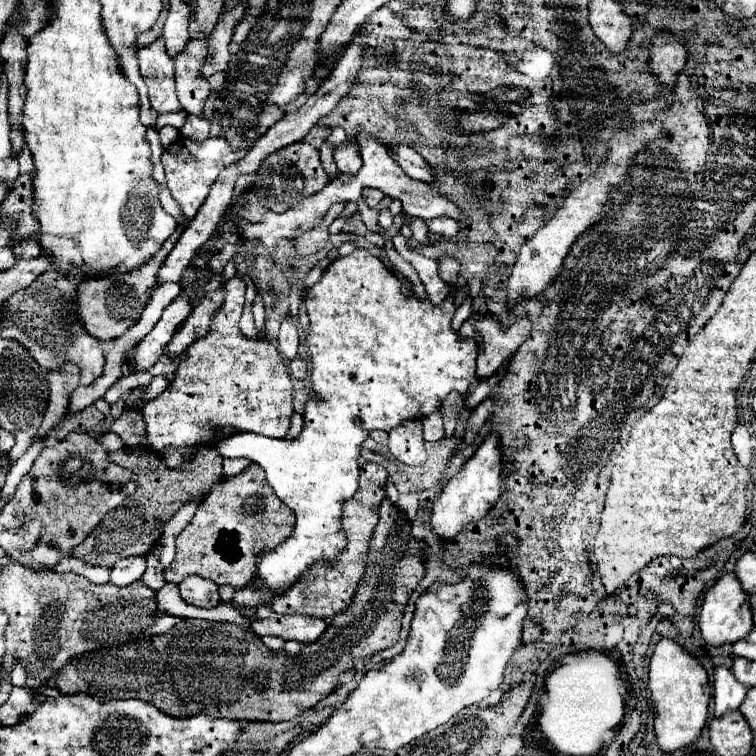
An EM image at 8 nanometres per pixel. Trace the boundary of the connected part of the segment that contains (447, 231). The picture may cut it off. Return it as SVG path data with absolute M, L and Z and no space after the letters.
M434 218L428 224L428 230L430 232L436 232L436 234L442 234L442 236L456 236L460 232L460 224L452 218Z

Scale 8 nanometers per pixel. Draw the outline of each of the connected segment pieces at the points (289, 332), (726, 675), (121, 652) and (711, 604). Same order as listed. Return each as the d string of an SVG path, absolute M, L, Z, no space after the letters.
M286 318L278 334L279 352L288 360L292 360L297 355L299 346L299 336L296 322L292 318Z
M718 666L716 674L714 674L714 710L716 710L716 718L724 716L726 712L738 710L738 706L746 698L746 692L748 692L748 688L734 678L730 668Z
M386 498L380 508L378 526L370 540L366 574L362 576L356 588L352 604L344 612L328 620L328 628L324 630L324 634L316 642L302 646L302 652L294 660L286 656L284 650L280 652L268 650L254 632L248 632L238 624L184 618L166 634L150 636L144 640L136 640L106 650L88 652L84 656L78 656L76 660L70 660L64 666L64 670L56 676L56 686L62 694L72 696L78 692L86 692L100 702L108 700L110 696L148 700L158 710L164 710L168 716L178 716L178 718L208 714L212 718L250 720L250 722L292 720L304 710L316 706L324 696L332 694L338 688L338 678L344 672L352 670L356 662L364 662L372 654L390 648L392 644L398 642L404 608L426 572L426 550L428 544L412 536L412 524L404 516L404 512Z
M724 574L704 596L702 612L700 612L700 632L702 638L708 646L724 646L724 644L734 644L750 634L754 628L752 624L752 612L748 608L748 594L742 592L740 582L736 580L734 574Z

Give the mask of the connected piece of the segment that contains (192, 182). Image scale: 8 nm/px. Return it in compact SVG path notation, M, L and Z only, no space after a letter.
M178 138L168 150L162 154L162 166L166 170L166 185L170 188L170 194L176 204L180 206L182 214L186 218L196 216L200 204L206 200L210 184L218 178L220 170L234 164L236 160L244 158L248 148L242 150L232 150L224 138L208 138L202 142L188 140L188 138Z

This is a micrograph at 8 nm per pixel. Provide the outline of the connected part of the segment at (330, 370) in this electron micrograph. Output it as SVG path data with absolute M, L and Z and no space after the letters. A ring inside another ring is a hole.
M356 248L352 254L348 256L342 256L338 260L334 260L322 274L322 278L318 280L318 284L314 284L310 290L308 290L308 300L306 300L306 308L308 308L308 316L310 316L310 334L306 336L306 342L308 342L308 350L310 350L310 360L312 360L312 374L310 374L310 380L308 380L308 388L310 388L310 400L306 402L306 410L304 410L304 428L302 432L292 438L292 440L278 440L278 438L270 438L270 436L262 436L262 434L248 434L248 432L242 432L242 434L232 434L224 440L220 440L220 444L216 444L216 450L220 452L222 458L250 458L252 462L260 464L266 472L266 478L268 478L268 484L272 486L272 490L276 492L276 496L292 510L296 510L298 514L298 524L292 532L290 538L286 538L282 544L278 544L274 550L262 550L256 554L256 566L258 570L254 572L254 578L248 586L244 588L236 588L234 590L234 598L232 598L232 604L234 606L240 606L240 610L246 614L246 616L252 616L256 618L256 610L260 606L270 606L276 596L282 596L288 588L292 588L292 584L314 564L324 564L324 566L332 566L338 556L344 552L346 548L346 532L342 528L342 508L344 508L344 502L348 498L354 496L354 492L358 490L358 456L360 456L360 446L362 442L368 438L368 434L372 430L384 430L384 432L390 432L392 428L408 422L408 420L416 420L416 418L426 418L434 412L440 410L440 404L442 400L448 396L448 392L456 390L458 394L464 394L466 390L472 388L472 384L478 380L476 376L476 356L478 356L478 342L474 338L460 338L458 332L452 328L452 318L454 318L454 310L456 310L456 304L454 304L454 292L458 290L458 284L456 284L456 278L458 278L458 270L460 270L460 262L452 256L440 256L436 258L438 262L438 274L440 278L452 288L452 292L446 296L446 300L438 306L434 306L430 300L420 300L414 296L414 284L408 280L408 288L410 288L410 294L406 296L402 292L402 286L404 286L404 278L398 278L398 274L394 270L390 270L380 256L374 256L370 250L366 248ZM312 392L318 394L320 400L312 400ZM356 418L362 420L362 424L356 424Z

